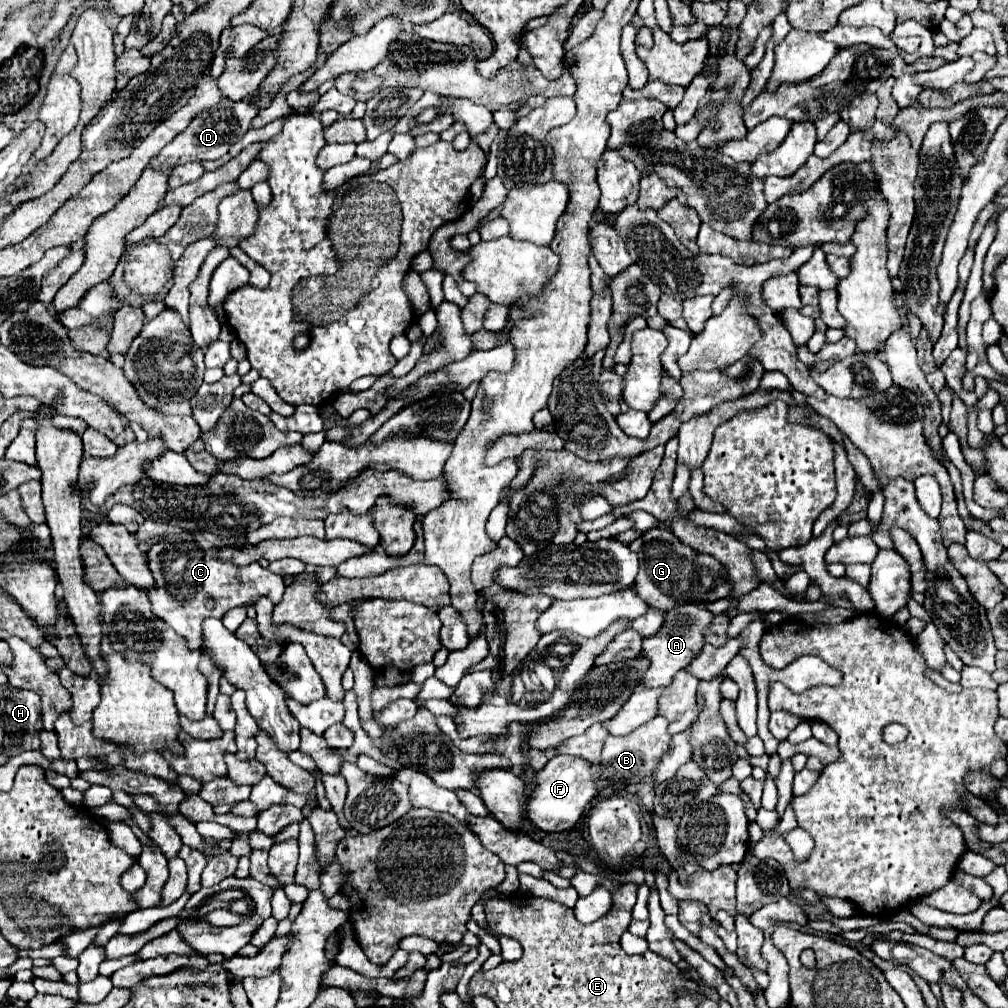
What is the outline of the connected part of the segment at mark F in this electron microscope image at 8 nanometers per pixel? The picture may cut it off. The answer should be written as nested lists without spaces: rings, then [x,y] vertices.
[[[555,756],[547,762],[547,766],[537,772],[535,790],[527,802],[527,818],[545,832],[563,832],[577,824],[583,810],[589,806],[593,798],[599,794],[599,786],[591,776],[591,764],[585,758],[577,756]]]

